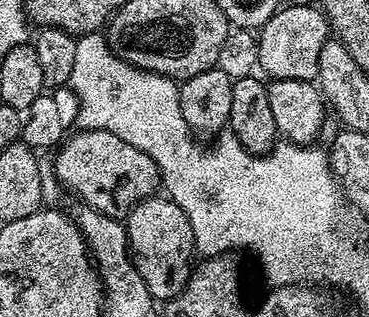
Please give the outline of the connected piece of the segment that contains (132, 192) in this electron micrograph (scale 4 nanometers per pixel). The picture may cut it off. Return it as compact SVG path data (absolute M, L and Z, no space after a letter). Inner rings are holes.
M82 129L77 133L79 135L71 134L61 144L60 150L57 152L59 155L54 159L54 171L58 174L58 179L64 186L71 187L76 194L82 195L83 200L81 202L85 206L94 207L102 215L114 217L119 213L129 213L137 203L142 203L144 200L151 198L157 192L154 191L157 187L159 190L160 174L151 155L136 149L136 145L128 145L128 141L116 137L116 133L111 131Z

